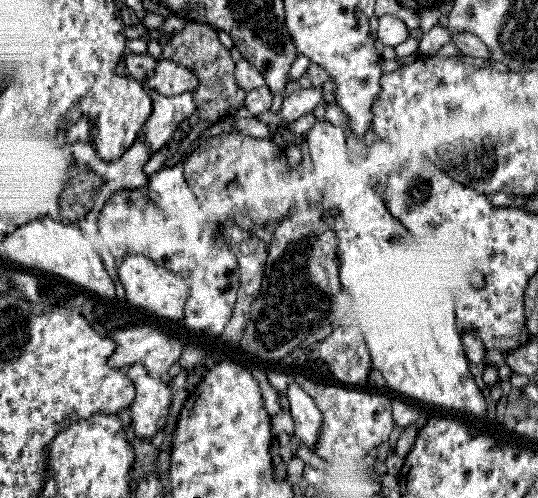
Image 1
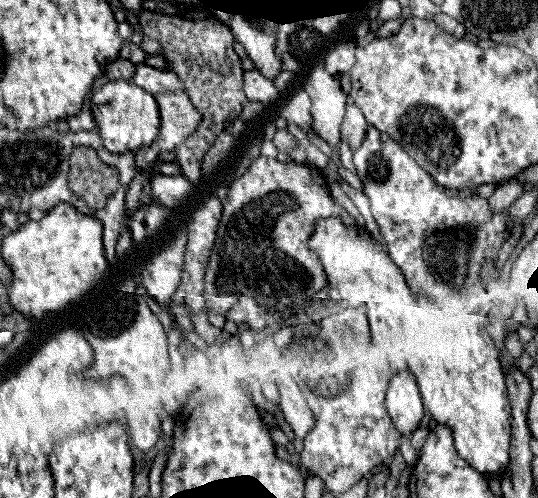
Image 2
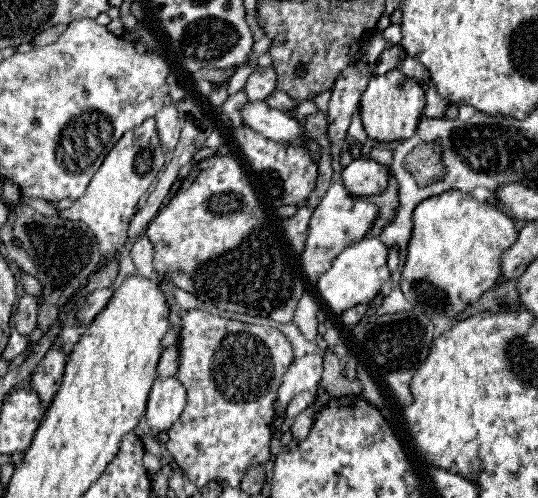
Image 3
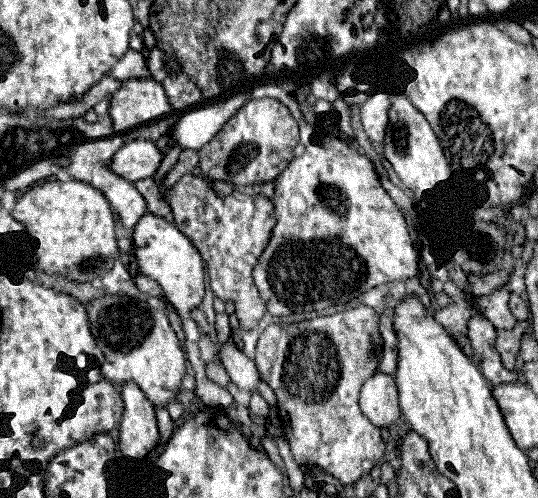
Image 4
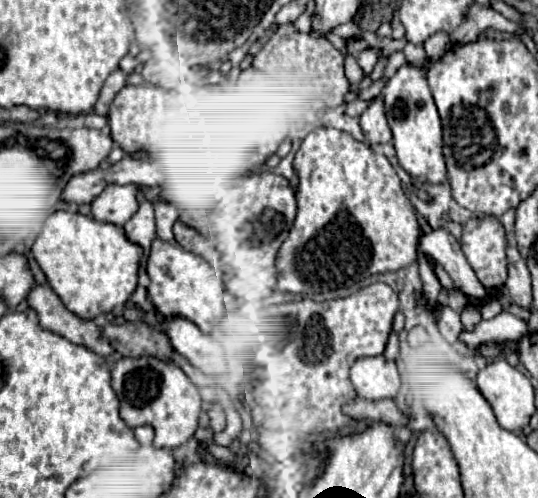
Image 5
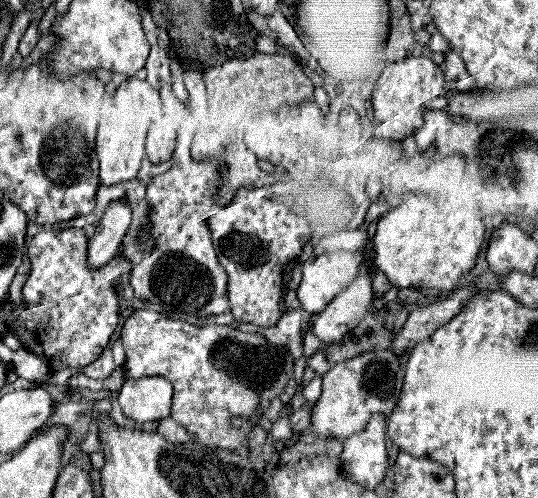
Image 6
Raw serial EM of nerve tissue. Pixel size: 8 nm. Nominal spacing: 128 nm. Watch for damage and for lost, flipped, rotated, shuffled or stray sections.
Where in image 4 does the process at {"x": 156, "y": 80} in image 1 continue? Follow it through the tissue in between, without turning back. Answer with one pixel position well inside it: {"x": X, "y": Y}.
{"x": 134, "y": 66}

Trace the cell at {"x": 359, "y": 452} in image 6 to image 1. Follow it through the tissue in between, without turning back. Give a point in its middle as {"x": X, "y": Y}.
{"x": 150, "y": 408}

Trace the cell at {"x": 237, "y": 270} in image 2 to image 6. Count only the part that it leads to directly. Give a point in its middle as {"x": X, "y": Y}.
{"x": 172, "y": 263}

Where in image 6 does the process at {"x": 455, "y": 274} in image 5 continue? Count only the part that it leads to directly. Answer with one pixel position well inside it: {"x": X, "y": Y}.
{"x": 104, "y": 246}

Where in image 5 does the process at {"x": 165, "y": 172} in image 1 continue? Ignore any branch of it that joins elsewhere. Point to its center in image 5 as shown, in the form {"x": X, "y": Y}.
{"x": 116, "y": 206}

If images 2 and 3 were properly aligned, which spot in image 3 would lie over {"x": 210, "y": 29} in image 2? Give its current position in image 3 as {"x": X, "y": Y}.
{"x": 311, "y": 17}

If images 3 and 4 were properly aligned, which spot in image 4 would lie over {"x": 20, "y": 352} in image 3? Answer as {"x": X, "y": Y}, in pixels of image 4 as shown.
{"x": 523, "y": 350}

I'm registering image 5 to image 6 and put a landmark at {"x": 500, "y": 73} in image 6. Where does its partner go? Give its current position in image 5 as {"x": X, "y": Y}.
{"x": 36, "y": 88}

